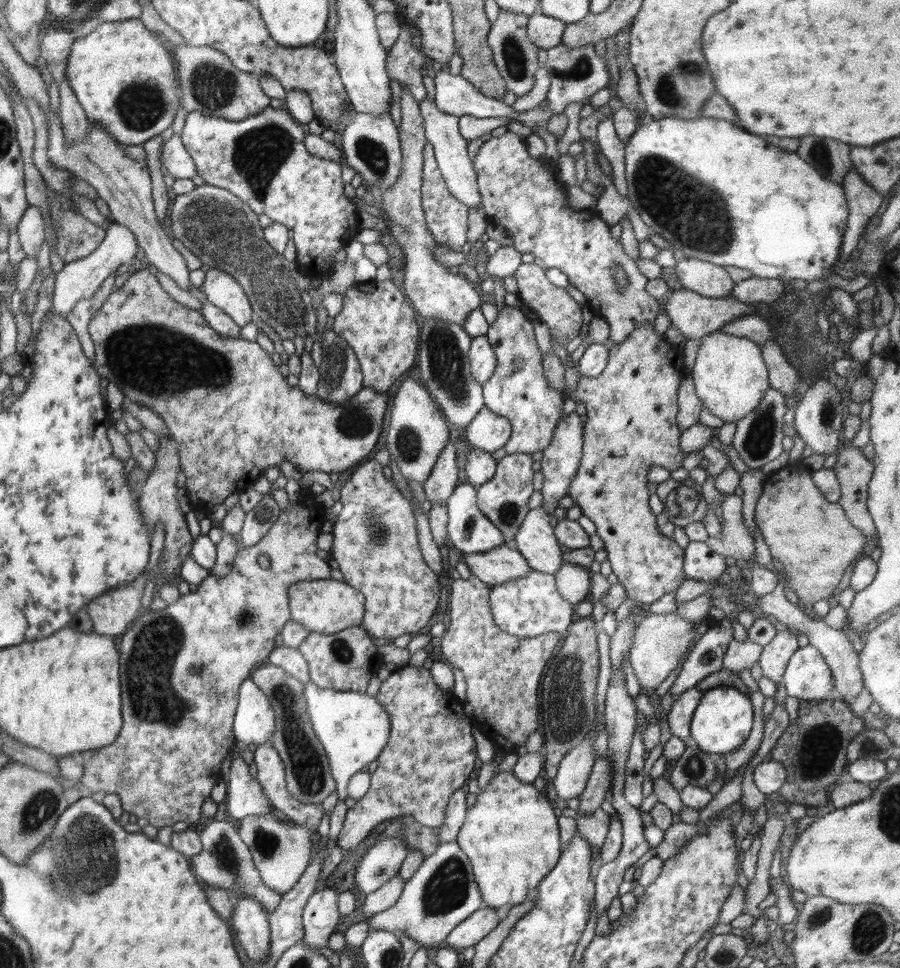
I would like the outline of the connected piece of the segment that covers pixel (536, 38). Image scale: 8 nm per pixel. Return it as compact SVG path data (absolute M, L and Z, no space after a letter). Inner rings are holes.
M535 12L528 22L527 35L537 47L548 50L561 43L566 24L541 12Z

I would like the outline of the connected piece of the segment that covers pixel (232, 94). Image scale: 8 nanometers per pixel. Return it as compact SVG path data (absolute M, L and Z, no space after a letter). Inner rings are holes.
M186 44L176 45L172 48L178 70L181 107L189 113L198 111L206 116L225 118L231 121L239 121L252 115L257 115L270 104L271 98L262 90L259 77L246 71L238 70L231 60L220 50L211 46L190 46Z

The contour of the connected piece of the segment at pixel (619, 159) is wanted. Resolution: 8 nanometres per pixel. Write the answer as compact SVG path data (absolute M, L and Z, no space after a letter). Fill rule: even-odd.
M613 115L599 118L597 124L597 143L599 144L599 148L602 149L604 156L606 156L612 165L615 187L623 197L626 197L628 183L625 179L625 146L617 137Z

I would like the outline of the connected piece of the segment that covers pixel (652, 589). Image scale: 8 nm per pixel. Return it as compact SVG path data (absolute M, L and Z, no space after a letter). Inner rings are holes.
M653 322L639 324L624 342L609 350L606 368L598 378L582 377L575 391L577 402L586 405L588 420L583 430L583 455L567 495L582 509L596 526L604 541L607 558L618 582L625 588L627 598L652 604L665 594L675 592L685 579L683 549L674 538L660 533L656 516L649 506L647 474L651 466L658 465L674 471L682 467L686 455L680 447L682 431L677 425L678 390L688 376L682 347L669 343L666 337L654 331Z

